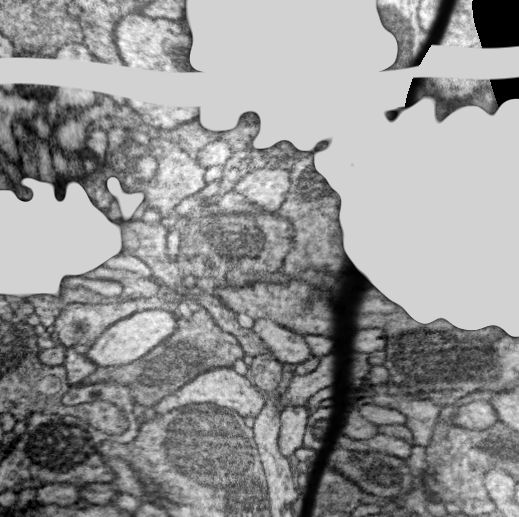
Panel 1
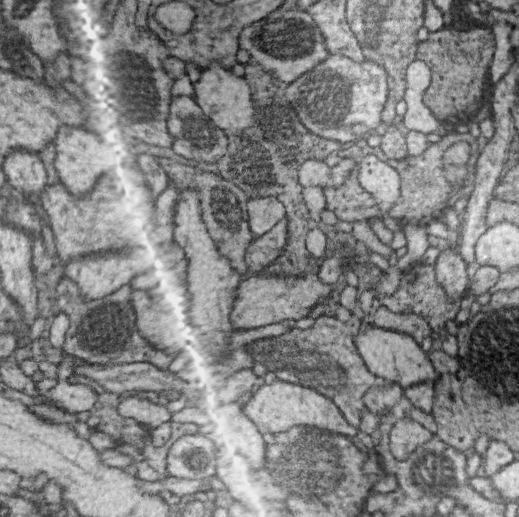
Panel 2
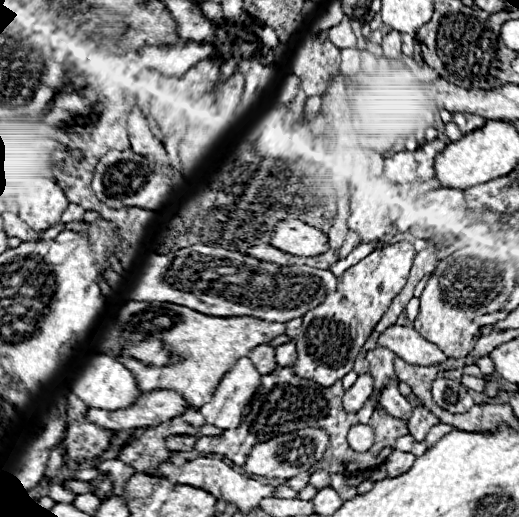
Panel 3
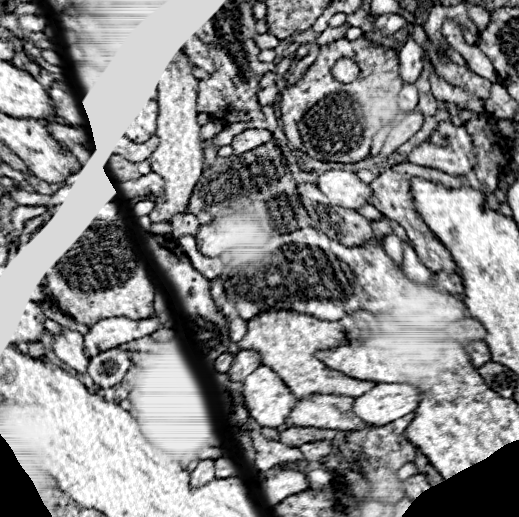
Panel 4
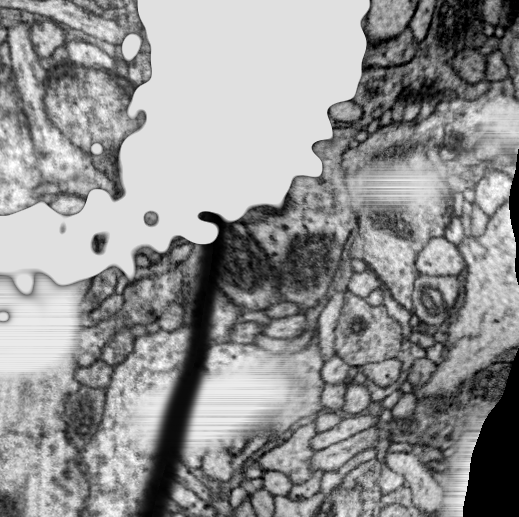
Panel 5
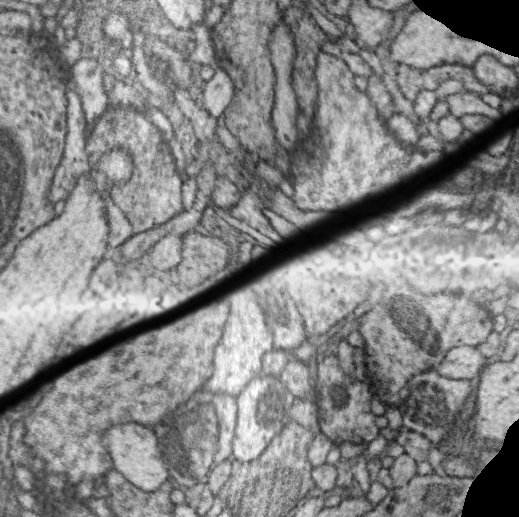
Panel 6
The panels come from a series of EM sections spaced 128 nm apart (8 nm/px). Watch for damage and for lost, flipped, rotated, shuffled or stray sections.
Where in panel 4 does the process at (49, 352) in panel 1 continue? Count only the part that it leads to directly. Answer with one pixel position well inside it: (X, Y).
(0, 48)

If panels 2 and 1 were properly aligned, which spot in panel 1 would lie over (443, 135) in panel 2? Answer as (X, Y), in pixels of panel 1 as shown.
(53, 115)

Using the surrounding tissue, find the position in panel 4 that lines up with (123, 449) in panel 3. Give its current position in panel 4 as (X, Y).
(373, 452)

